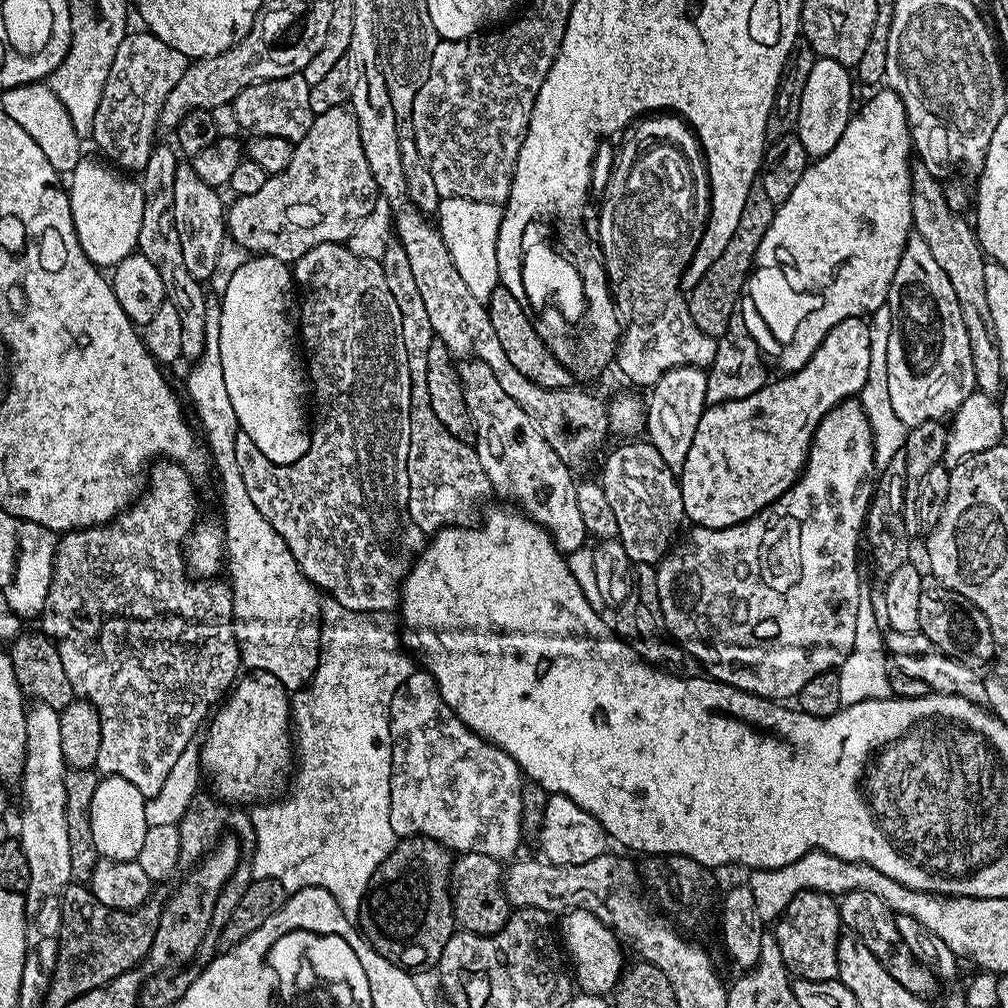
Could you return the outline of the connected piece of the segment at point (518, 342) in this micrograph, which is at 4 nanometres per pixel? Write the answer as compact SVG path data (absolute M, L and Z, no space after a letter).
M497 286L490 294L486 307L490 326L494 326L494 334L498 334L498 342L502 342L502 350L506 350L506 358L510 358L510 363L513 364L514 370L518 370L518 374L523 374L530 378L530 382L543 388L573 387L572 371L562 366L558 358L554 358L554 354L544 345L542 338L534 330L532 320L524 313L523 303L516 300L514 294L510 294L510 290Z

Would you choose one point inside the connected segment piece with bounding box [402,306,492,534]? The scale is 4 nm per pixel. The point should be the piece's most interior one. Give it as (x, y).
(445, 480)

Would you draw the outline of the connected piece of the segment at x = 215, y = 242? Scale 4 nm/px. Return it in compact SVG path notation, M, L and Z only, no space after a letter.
M188 178L178 188L179 202L173 208L176 223L177 242L182 250L182 266L198 282L208 282L214 271L214 264L226 239L226 204L220 201L221 193L215 188L207 188L201 180Z

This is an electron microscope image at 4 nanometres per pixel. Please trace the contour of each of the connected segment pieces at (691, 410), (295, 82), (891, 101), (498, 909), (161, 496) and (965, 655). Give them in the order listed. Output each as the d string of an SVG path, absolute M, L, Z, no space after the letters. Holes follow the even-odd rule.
M671 368L658 382L651 385L646 398L646 440L662 454L662 462L670 471L679 473L690 452L690 442L694 442L694 430L706 407L707 371L703 368Z
M301 74L288 76L284 80L259 80L246 86L232 101L232 109L241 129L252 136L273 136L298 141L306 138L314 115L310 108L310 87Z
M883 91L874 93L861 108L859 105L858 111L849 120L846 130L842 130L842 138L838 138L838 146L834 146L834 150L830 150L830 154L821 156L815 162L809 163L808 169L802 174L802 178L798 178L798 186L794 186L790 198L786 198L786 202L778 205L774 218L770 222L770 230L766 230L766 234L756 251L755 267L758 270L753 271L750 276L754 280L752 293L755 295L760 312L764 313L764 320L768 320L768 324L772 324L772 332L776 332L774 338L777 339L774 350L768 352L768 344L764 344L760 351L766 354L769 361L773 360L781 368L779 370L781 373L791 374L798 371L802 366L806 366L806 362L810 362L814 350L818 350L822 338L826 338L826 334L830 334L830 330L834 326L838 326L838 322L842 322L851 316L867 317L887 305L888 291L892 285L894 270L898 270L898 262L902 258L904 247L908 245L909 236L913 235L912 171L910 163L908 164L908 159L913 159L914 156L912 132L908 129L906 112L896 92ZM792 282L800 282L799 290Z
M459 853L452 862L452 913L463 931L476 935L492 935L502 930L510 915L510 905L504 893L501 861L490 858L490 854Z
M157 463L147 473L146 487L141 491L138 499L115 520L109 520L98 528L78 528L75 532L63 533L56 546L50 594L46 594L46 606L42 613L42 621L44 620L42 631L45 636L52 637L52 641L56 644L58 654L62 658L62 670L66 670L66 678L70 678L73 693L77 697L89 700L100 715L102 734L95 771L104 776L121 776L126 778L126 782L134 782L134 786L138 786L138 790L145 798L156 796L162 790L162 782L170 778L170 770L174 770L174 762L178 762L181 754L193 743L192 738L196 731L199 728L201 731L202 725L217 707L218 701L233 687L242 668L240 648L236 645L231 587L223 579L220 581L220 578L192 579L186 575L186 556L182 551L182 545L187 541L189 532L198 520L196 488L192 485L191 479L193 480L193 477L175 463Z
M926 586L918 598L918 622L920 631L938 650L942 650L950 658L963 664L981 666L988 659L995 657L998 645L990 634L990 624L982 610L978 610L969 600L962 598L954 590L943 586Z

